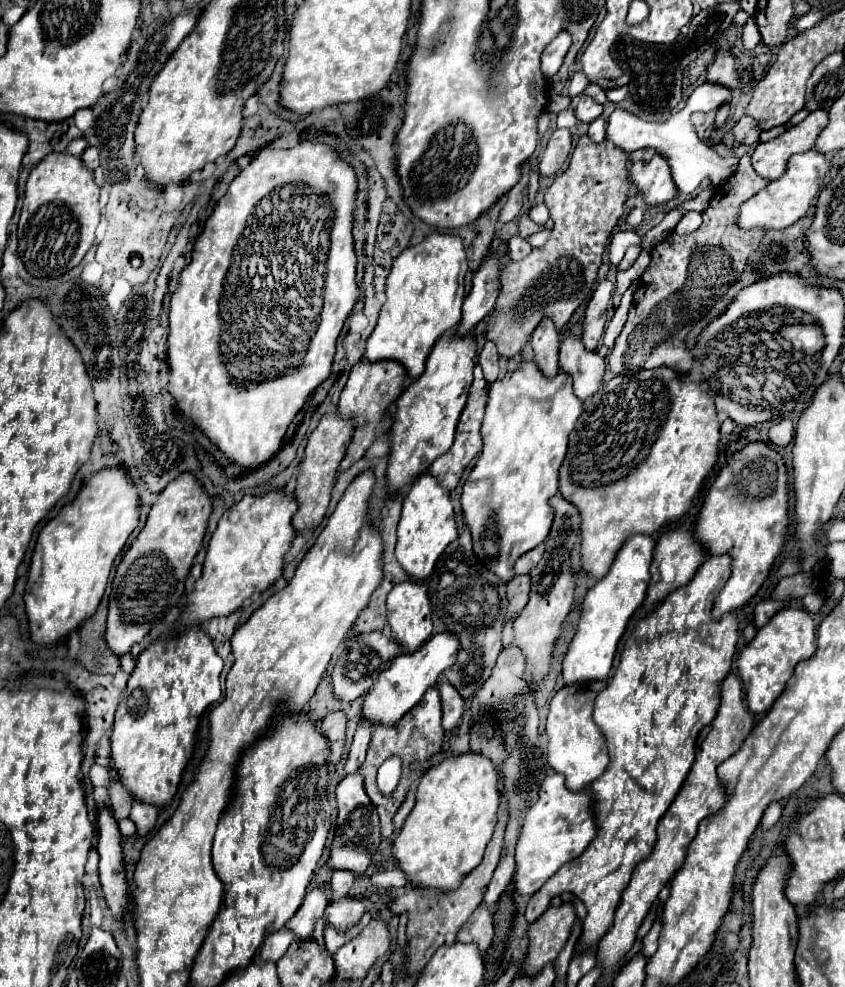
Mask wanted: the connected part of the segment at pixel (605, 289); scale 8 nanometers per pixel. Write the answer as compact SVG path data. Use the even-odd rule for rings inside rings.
M609 279L597 283L593 299L585 311L583 333L581 333L581 343L583 347L587 347L587 351L595 351L599 347L605 329L605 313L611 301L611 293L613 293L613 283Z

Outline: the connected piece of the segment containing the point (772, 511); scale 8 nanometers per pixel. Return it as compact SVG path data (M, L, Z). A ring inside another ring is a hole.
M749 443L731 457L727 467L719 471L719 475L715 477L705 495L707 497L703 499L695 531L699 529L699 539L707 543L709 555L727 553L731 557L731 575L713 603L713 619L719 621L725 613L743 607L759 591L759 587L763 585L763 581L771 571L775 557L781 553L785 545L789 527L789 517L787 517L789 507L787 507L787 467L783 463L783 457L769 443Z

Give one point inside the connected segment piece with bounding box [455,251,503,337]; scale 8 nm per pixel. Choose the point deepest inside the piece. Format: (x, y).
(480, 301)

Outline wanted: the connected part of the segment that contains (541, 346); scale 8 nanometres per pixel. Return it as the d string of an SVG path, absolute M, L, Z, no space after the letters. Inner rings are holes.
M543 319L543 323L539 323L531 337L531 345L535 351L535 363L547 379L553 379L559 373L559 343L561 337L557 329L551 325L549 319Z

